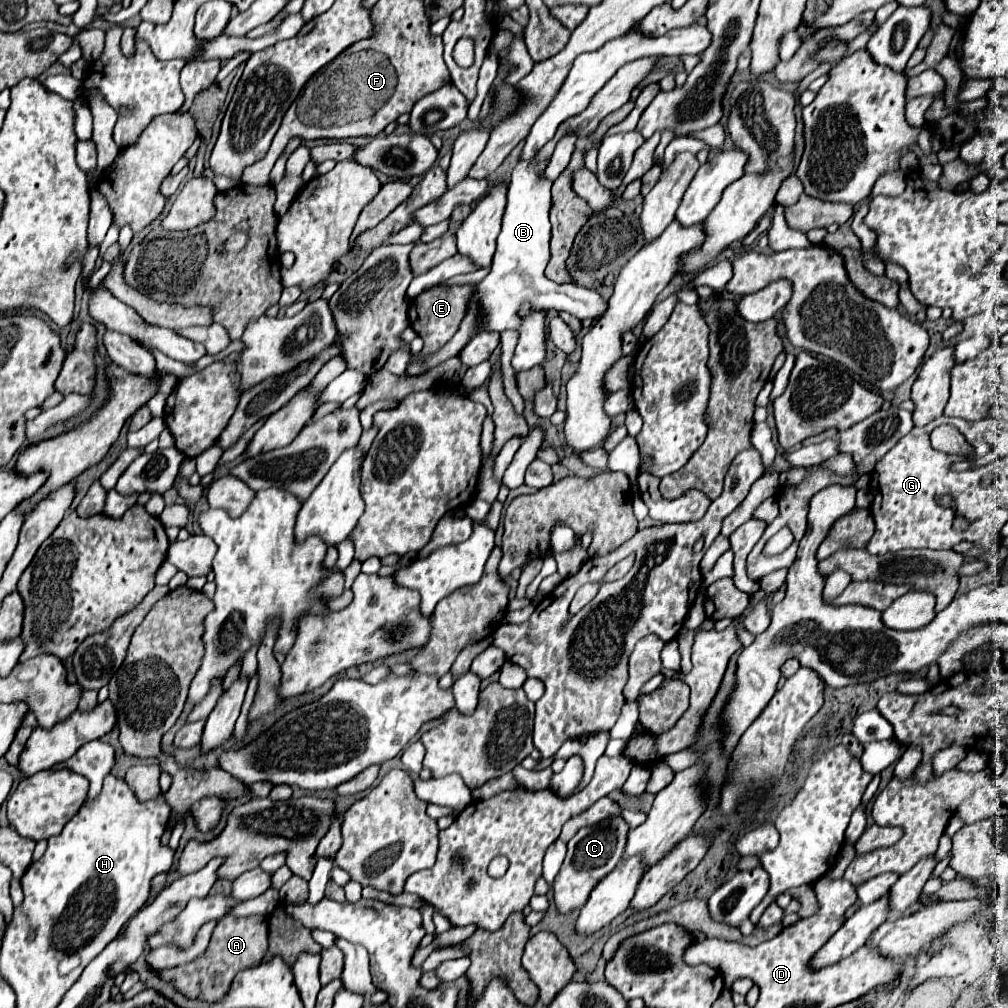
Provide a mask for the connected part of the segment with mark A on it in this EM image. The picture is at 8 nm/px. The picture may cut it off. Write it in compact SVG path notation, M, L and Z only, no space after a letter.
M252 915L252 917L224 917L216 925L212 933L212 941L208 951L194 959L192 963L174 967L174 969L158 969L164 981L176 983L176 987L190 995L190 997L202 997L210 1003L224 999L226 991L230 991L230 983L238 971L256 967L262 963L268 947L268 927L266 927L266 917L264 915Z

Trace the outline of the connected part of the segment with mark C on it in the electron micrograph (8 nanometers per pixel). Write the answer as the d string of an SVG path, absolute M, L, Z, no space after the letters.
M614 817L614 819L606 819L600 825L580 829L568 841L566 859L552 885L554 903L556 903L558 911L574 911L586 903L586 899L588 899L590 891L596 887L596 883L602 877L606 877L620 863L620 857L622 857L622 851L626 845L626 835L628 835L628 823L620 817Z

